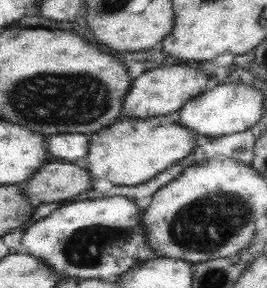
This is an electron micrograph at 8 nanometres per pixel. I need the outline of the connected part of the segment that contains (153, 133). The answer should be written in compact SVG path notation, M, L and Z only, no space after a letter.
M169 116L117 119L114 124L98 129L88 137L85 169L90 179L106 179L112 185L144 184L156 173L188 156L197 136L196 132L184 128Z

